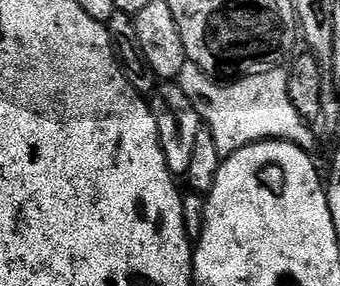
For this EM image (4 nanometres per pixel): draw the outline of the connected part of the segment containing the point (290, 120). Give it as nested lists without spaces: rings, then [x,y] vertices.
[[[186,63],[179,74],[177,84],[185,95],[189,95],[189,103],[197,111],[200,122],[213,135],[213,143],[221,155],[235,153],[246,145],[255,145],[258,141],[292,141],[297,147],[311,151],[314,150],[315,133],[310,124],[297,115],[297,107],[289,99],[289,83],[287,82],[287,69],[280,67],[252,77],[240,77],[238,81],[220,83],[214,77],[208,77],[205,71],[201,71],[195,65]]]

